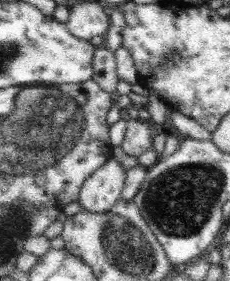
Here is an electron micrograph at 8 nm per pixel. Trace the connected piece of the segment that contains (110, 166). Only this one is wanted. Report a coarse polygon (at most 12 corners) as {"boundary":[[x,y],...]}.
{"boundary":[[113,156],[80,193],[80,205],[105,213],[122,199],[127,169]]}

